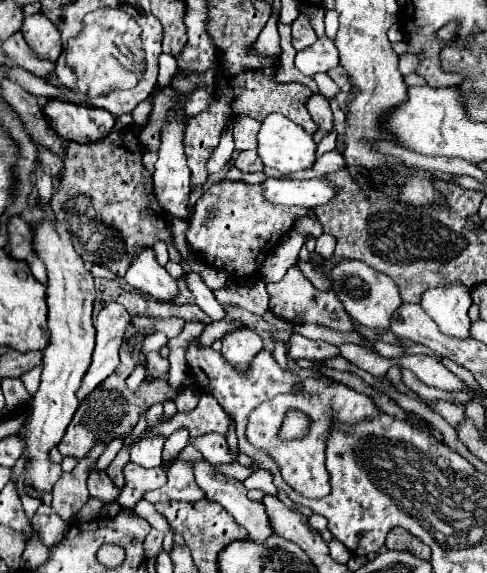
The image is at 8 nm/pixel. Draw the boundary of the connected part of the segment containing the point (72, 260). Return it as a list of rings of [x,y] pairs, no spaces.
[[[43,211],[43,223],[33,229],[33,245],[37,249],[37,257],[47,265],[47,305],[49,305],[49,347],[43,351],[43,373],[41,385],[37,393],[31,397],[31,417],[25,423],[23,437],[25,437],[25,451],[27,451],[27,465],[25,465],[25,483],[29,483],[35,491],[49,493],[55,481],[63,475],[61,465],[49,459],[49,451],[59,445],[65,435],[67,425],[73,419],[73,413],[79,405],[75,391],[81,385],[81,377],[85,375],[93,343],[95,343],[95,327],[93,327],[93,301],[95,301],[95,285],[93,275],[85,269],[83,259],[75,253],[69,241],[63,241],[55,231],[53,211]]]

